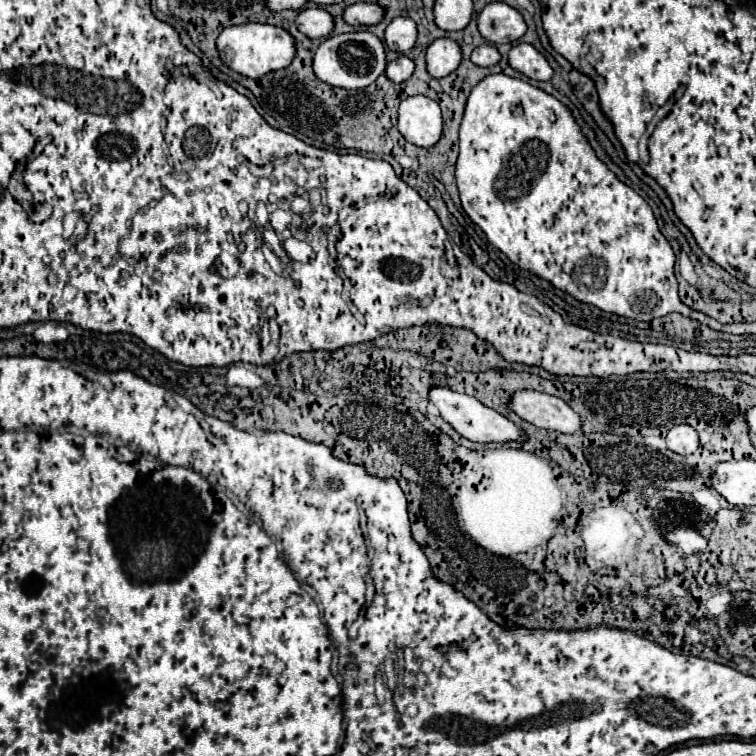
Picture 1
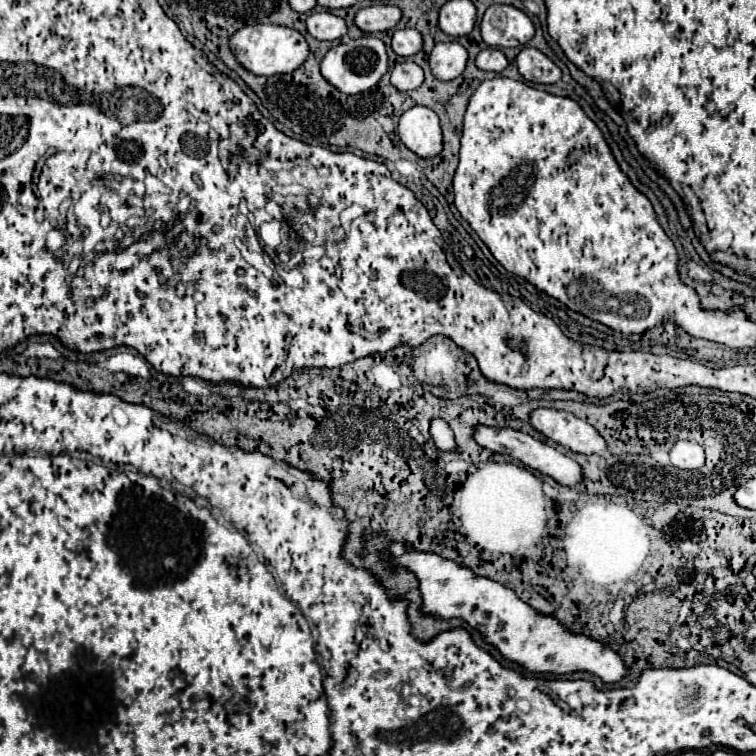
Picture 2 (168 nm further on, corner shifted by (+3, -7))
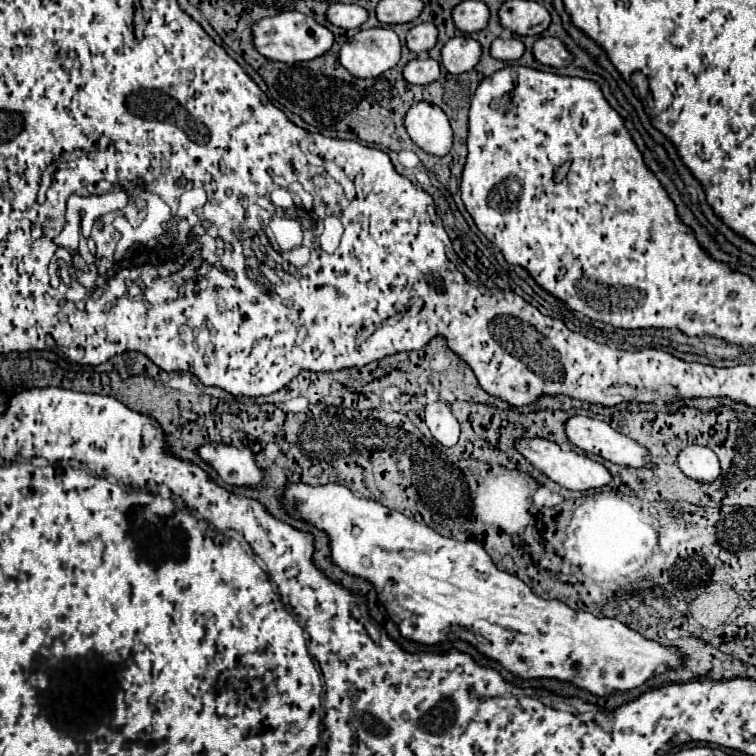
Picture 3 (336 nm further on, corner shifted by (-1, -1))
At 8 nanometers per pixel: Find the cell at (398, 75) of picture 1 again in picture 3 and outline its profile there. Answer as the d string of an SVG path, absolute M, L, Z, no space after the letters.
M415 58L411 60L405 70L403 76L409 84L431 84L439 78L439 64L431 58Z

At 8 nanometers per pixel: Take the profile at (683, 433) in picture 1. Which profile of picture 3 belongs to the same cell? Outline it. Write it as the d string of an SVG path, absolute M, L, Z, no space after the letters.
M689 446L679 452L681 472L701 484L713 484L721 476L721 466L711 448Z

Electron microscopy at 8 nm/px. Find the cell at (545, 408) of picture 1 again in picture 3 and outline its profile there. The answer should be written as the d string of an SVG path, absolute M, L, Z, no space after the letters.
M573 416L567 422L569 440L587 454L601 456L613 464L629 466L629 468L651 468L649 450L639 446L625 434L615 432L607 422L589 418L589 416Z

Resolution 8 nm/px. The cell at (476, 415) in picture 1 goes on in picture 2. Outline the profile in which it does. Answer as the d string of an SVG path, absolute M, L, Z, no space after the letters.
M479 424L475 430L473 430L473 438L479 446L483 448L489 448L493 452L499 452L499 454L507 454L519 462L523 462L525 466L533 468L533 470L539 470L551 478L555 478L559 484L563 486L573 486L577 482L581 482L581 466L567 458L565 454L561 454L559 450L547 446L545 442L541 440L535 440L533 436L525 434L525 432L519 432L519 430L513 430L513 428L493 428L493 426L485 426L485 424Z

